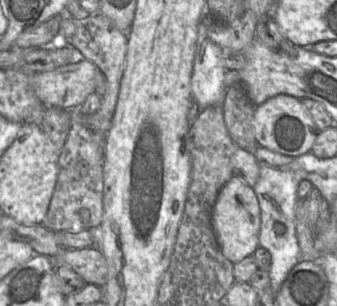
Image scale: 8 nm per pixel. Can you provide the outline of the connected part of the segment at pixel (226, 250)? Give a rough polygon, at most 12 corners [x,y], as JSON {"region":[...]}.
{"region":[[233,176],[219,191],[212,227],[233,264],[259,245],[260,205]]}

